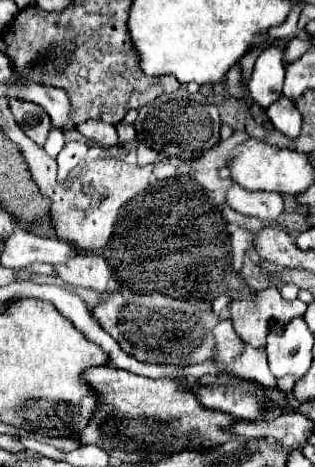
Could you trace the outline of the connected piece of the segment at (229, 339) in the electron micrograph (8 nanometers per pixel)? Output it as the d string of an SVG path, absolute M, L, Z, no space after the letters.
M226 318L224 322L218 322L218 326L214 328L214 338L216 338L216 352L214 352L212 360L230 362L232 358L236 358L240 354L242 340L234 332L230 318Z

